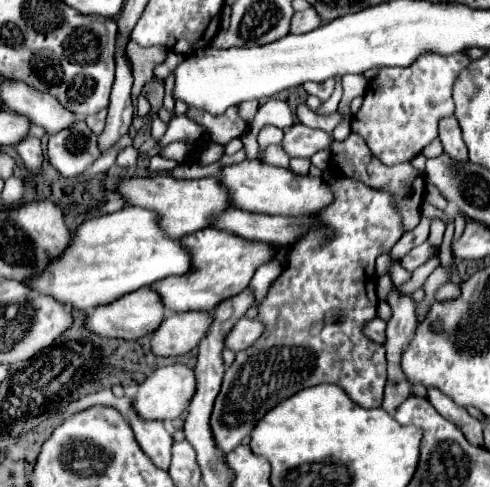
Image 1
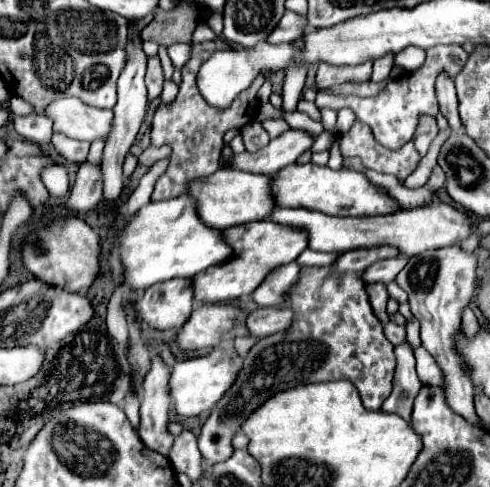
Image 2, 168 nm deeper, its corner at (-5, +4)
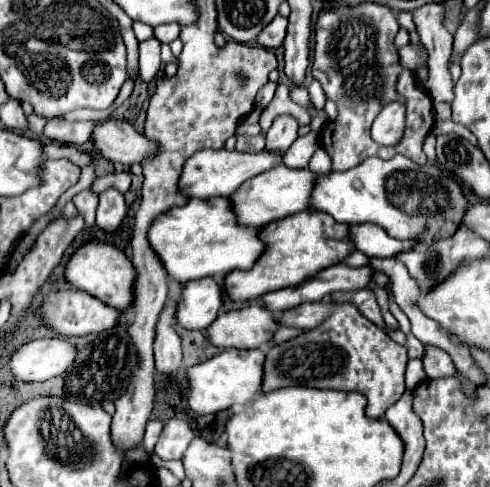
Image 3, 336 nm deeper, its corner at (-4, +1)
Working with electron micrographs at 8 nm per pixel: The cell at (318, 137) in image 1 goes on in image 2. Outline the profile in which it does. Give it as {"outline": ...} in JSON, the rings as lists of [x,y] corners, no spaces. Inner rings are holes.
{"outline":[[[287,130],[273,138],[265,148],[257,152],[233,154],[225,168],[243,170],[253,174],[277,174],[281,168],[293,164],[305,150],[309,150],[313,138],[303,130]]]}

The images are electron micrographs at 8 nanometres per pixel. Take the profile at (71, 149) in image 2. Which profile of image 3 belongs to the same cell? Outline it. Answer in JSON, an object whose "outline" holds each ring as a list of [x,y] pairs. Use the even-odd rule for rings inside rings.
{"outline":[[[50,119],[50,123],[44,129],[44,135],[54,139],[54,141],[78,147],[78,145],[82,145],[90,139],[92,125],[94,125],[94,121],[68,123],[68,121],[62,121],[62,119]]]}

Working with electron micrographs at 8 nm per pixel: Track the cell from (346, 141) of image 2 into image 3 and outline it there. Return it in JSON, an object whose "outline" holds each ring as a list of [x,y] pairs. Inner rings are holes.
{"outline":[[[362,3],[358,7],[340,7],[336,11],[322,11],[316,21],[316,45],[312,67],[328,75],[328,85],[324,87],[328,99],[336,101],[338,117],[328,121],[322,131],[322,147],[332,157],[332,171],[348,171],[360,165],[368,157],[392,159],[392,155],[404,155],[414,163],[426,165],[426,153],[422,149],[426,135],[434,127],[432,99],[406,101],[396,93],[396,79],[402,71],[398,65],[398,51],[394,47],[394,37],[400,25],[388,7],[376,3]],[[388,101],[402,101],[406,105],[406,131],[396,147],[382,147],[372,141],[370,125],[382,105]]]}

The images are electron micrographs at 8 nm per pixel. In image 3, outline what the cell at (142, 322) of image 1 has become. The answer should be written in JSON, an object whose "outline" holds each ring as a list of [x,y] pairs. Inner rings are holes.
{"outline":[[[196,279],[184,283],[184,295],[180,295],[180,307],[176,307],[176,321],[184,329],[204,329],[222,307],[222,287],[212,279]]]}

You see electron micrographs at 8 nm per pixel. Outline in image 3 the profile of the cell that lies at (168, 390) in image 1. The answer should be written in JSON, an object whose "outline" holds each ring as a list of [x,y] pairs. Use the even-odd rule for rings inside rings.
{"outline":[[[226,349],[220,355],[206,359],[186,371],[188,391],[186,403],[198,415],[210,415],[228,409],[230,405],[242,405],[254,399],[262,383],[264,351],[260,349]]]}

